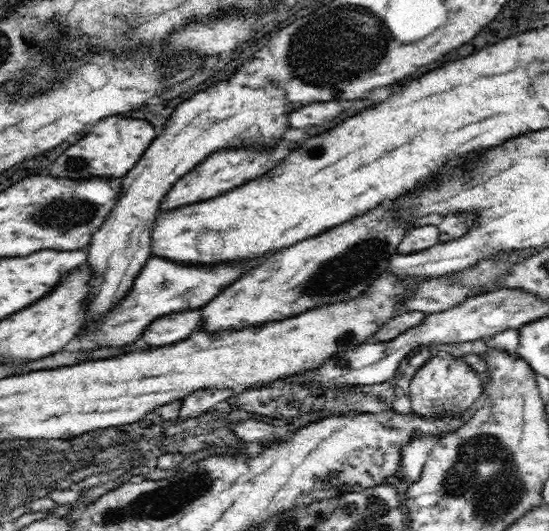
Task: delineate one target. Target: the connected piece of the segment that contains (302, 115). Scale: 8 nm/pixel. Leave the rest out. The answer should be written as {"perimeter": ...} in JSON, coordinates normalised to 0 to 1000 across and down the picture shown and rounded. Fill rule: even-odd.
{"perimeter":[[[572,192],[536,207],[525,218],[525,230],[532,241],[568,241],[608,226],[619,211],[623,211],[623,200],[616,192]]]}

